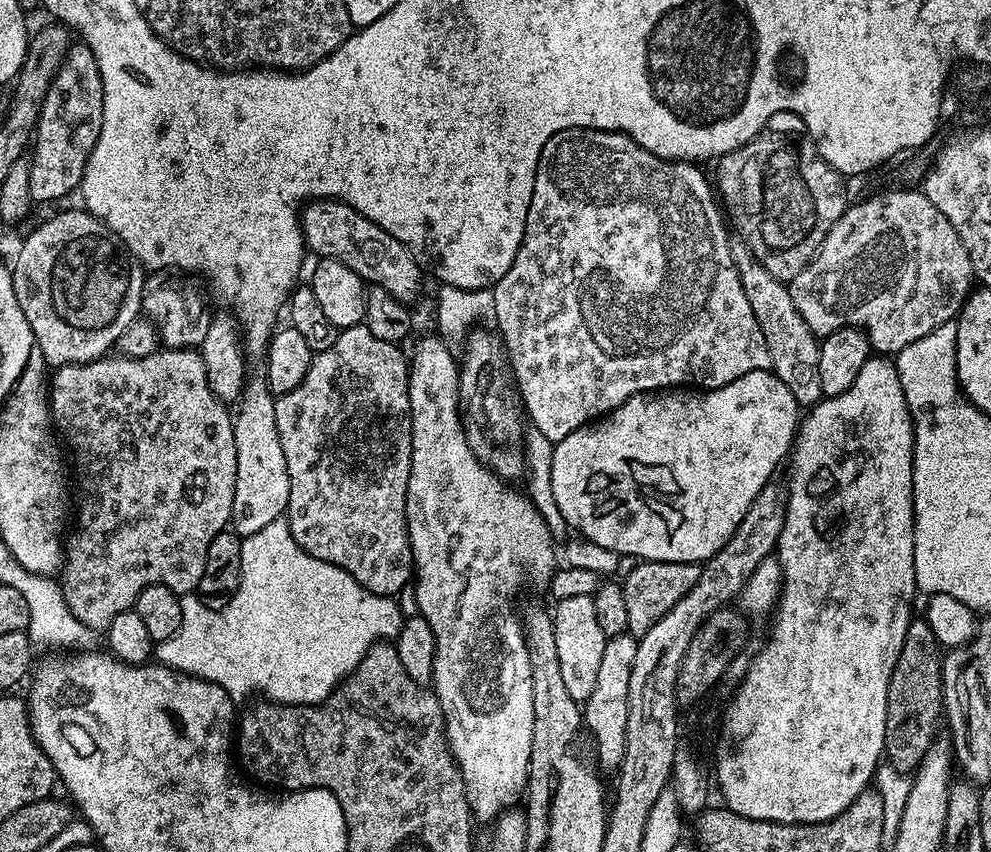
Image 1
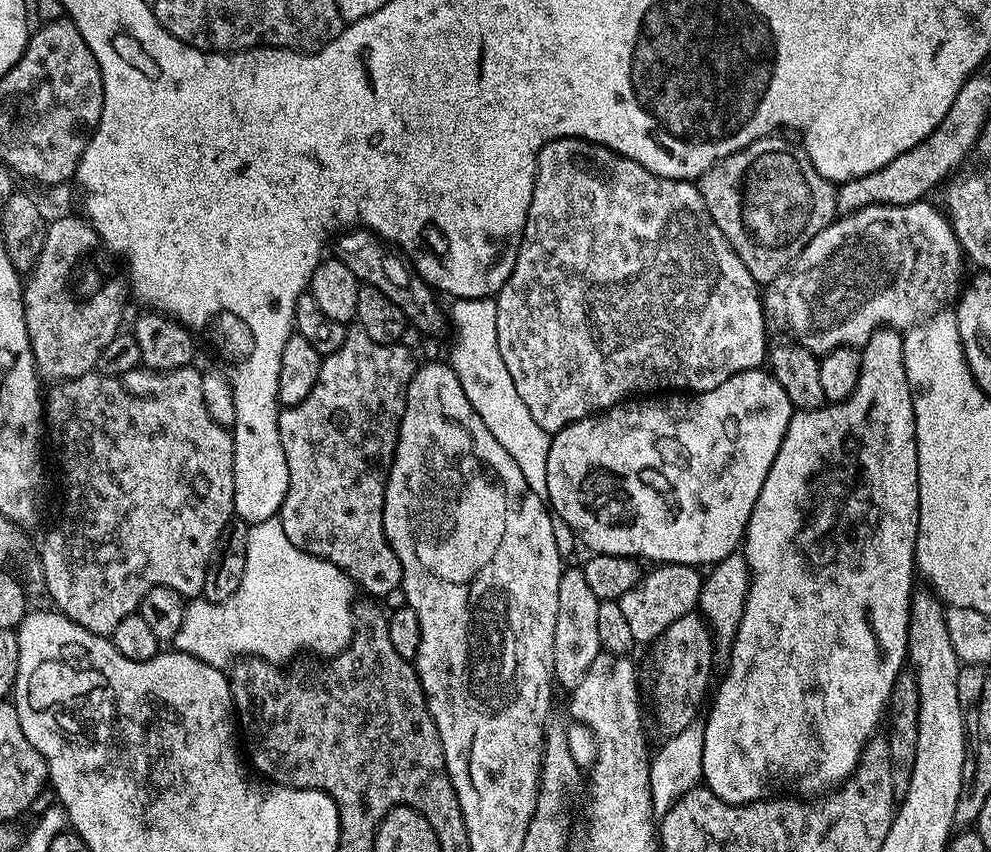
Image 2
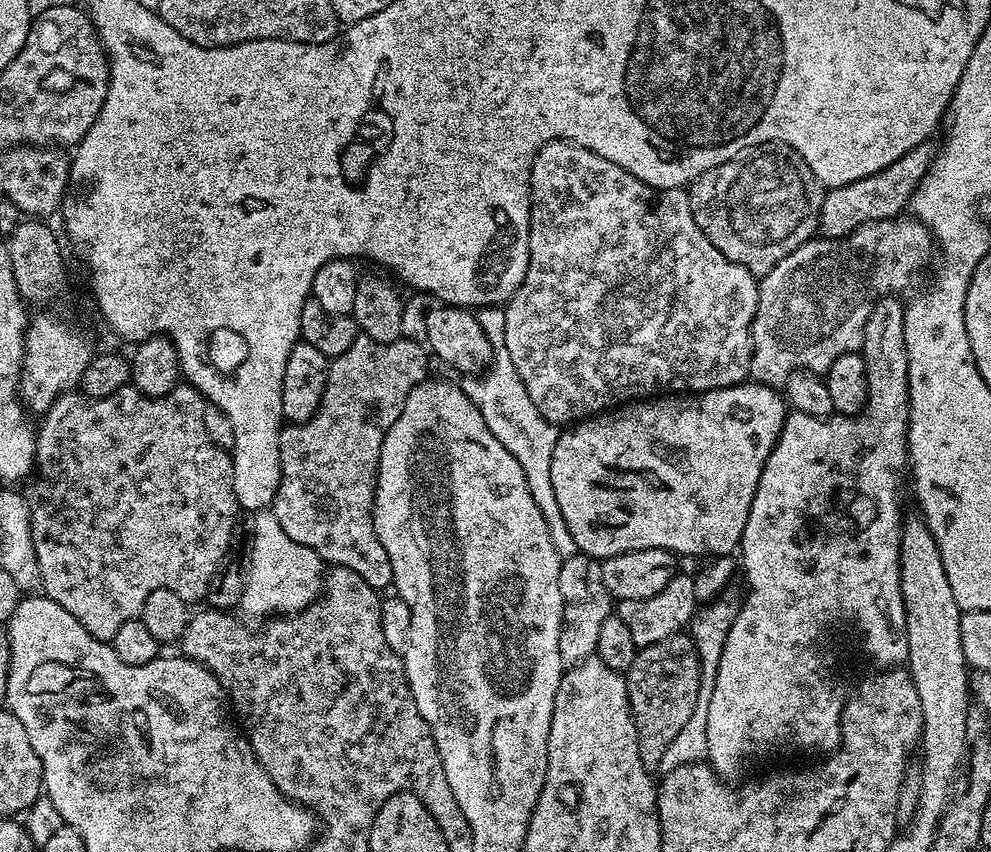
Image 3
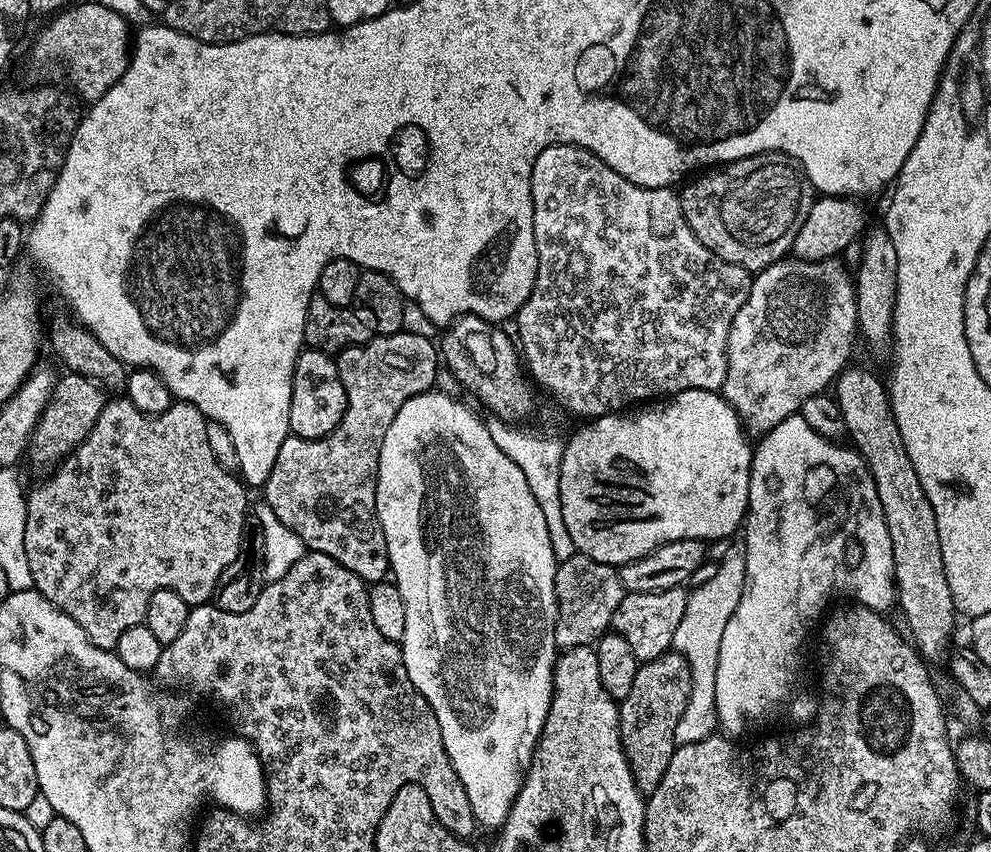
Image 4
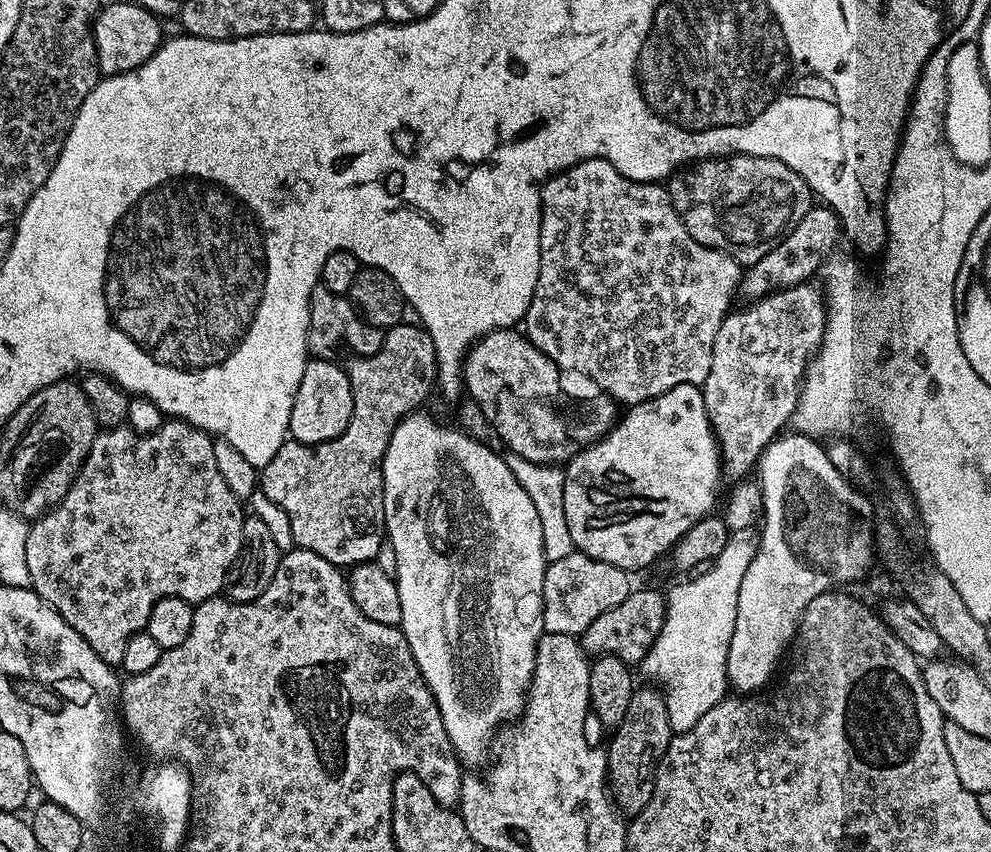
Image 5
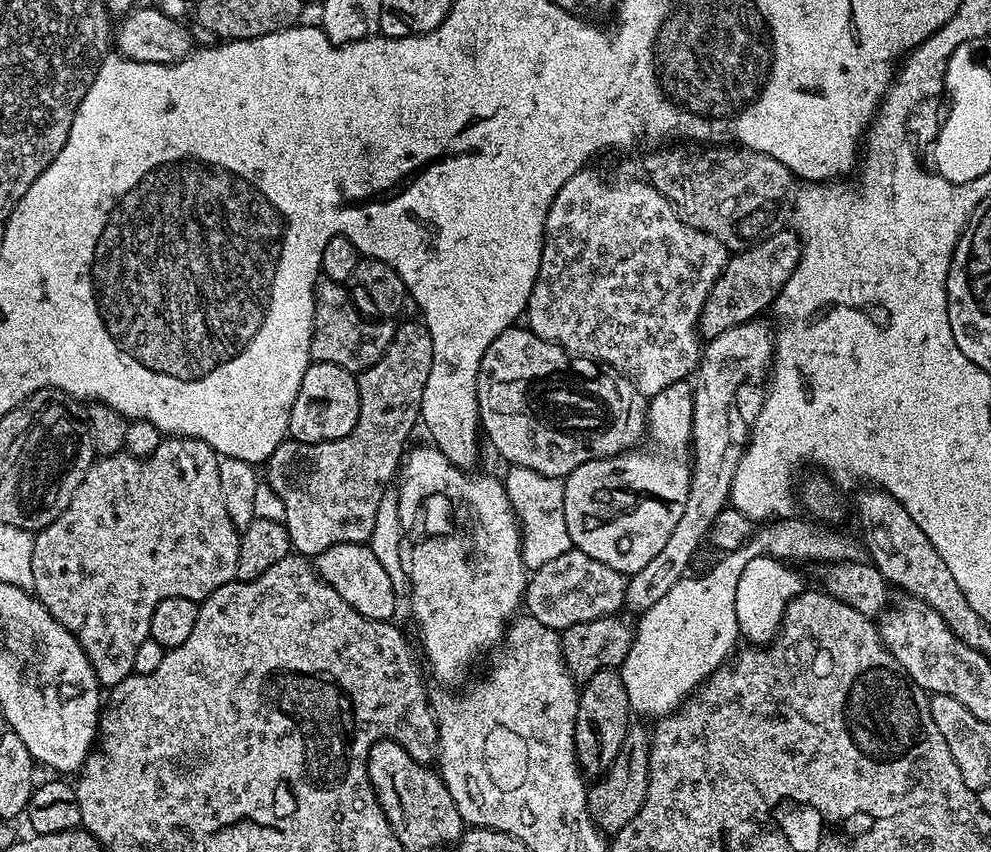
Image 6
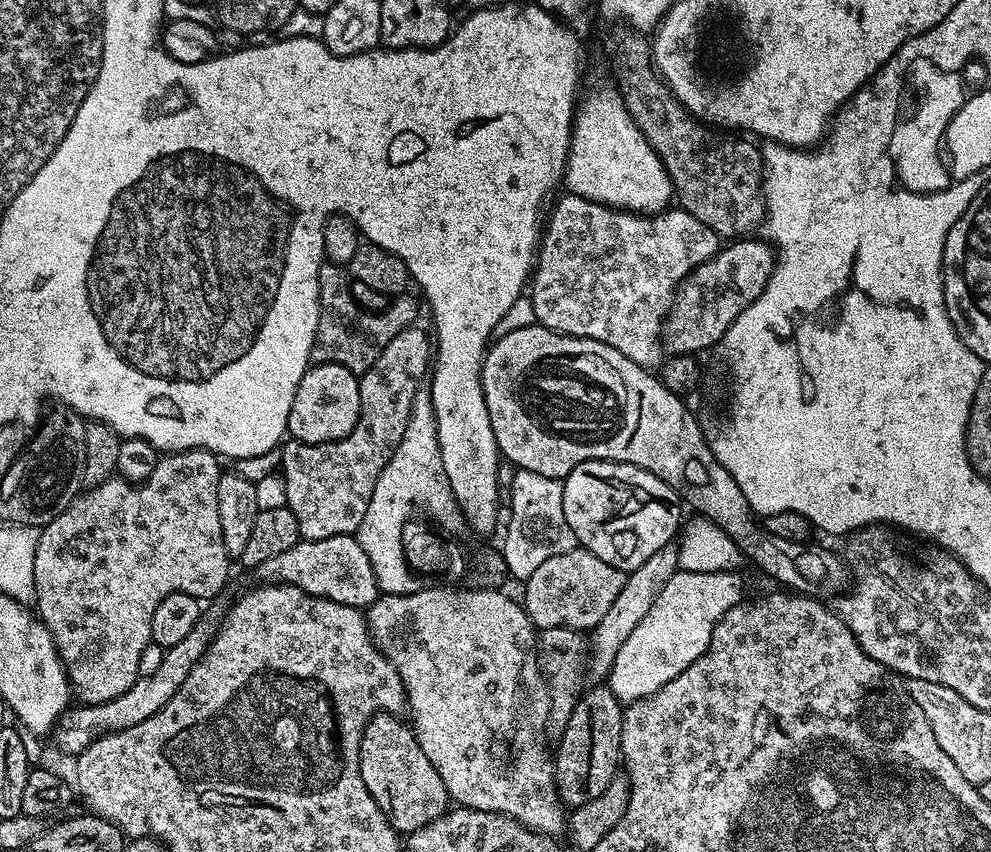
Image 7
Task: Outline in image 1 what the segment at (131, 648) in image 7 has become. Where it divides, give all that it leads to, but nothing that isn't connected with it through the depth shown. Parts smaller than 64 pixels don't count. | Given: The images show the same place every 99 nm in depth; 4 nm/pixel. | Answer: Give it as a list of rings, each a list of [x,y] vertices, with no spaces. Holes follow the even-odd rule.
[[[164,348],[146,358],[133,360],[119,354],[108,354],[88,364],[61,364],[53,372],[56,373],[52,376],[50,387],[50,420],[62,440],[64,435],[66,448],[68,443],[69,450],[76,455],[74,480],[80,483],[81,496],[80,517],[76,520],[72,537],[70,532],[64,544],[64,562],[58,584],[64,593],[66,606],[78,622],[93,630],[107,630],[118,614],[129,611],[135,605],[138,594],[142,594],[146,586],[165,584],[181,594],[192,594],[199,589],[202,570],[206,566],[206,550],[210,550],[210,542],[214,542],[214,538],[229,527],[232,519],[238,474],[238,454],[232,429],[234,420],[229,409],[220,403],[210,388],[199,351],[190,348]]]

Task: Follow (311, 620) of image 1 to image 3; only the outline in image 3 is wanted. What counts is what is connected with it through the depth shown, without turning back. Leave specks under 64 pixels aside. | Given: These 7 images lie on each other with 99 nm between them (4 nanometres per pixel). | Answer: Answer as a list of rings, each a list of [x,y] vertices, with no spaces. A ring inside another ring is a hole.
[[[270,510],[255,513],[251,520],[252,557],[246,563],[244,593],[238,605],[239,611],[244,611],[245,617],[268,618],[273,614],[291,614],[308,607],[321,595],[326,575],[325,561],[314,550],[294,542],[294,538],[290,538],[290,534],[278,526],[278,518]]]

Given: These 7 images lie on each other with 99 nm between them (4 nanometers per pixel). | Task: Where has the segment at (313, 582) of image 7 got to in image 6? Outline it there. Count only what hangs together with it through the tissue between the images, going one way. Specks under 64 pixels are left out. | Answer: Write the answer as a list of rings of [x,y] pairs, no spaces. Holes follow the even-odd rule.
[[[367,543],[330,546],[325,552],[314,557],[314,567],[320,578],[334,586],[334,590],[338,590],[340,597],[354,610],[358,610],[358,614],[371,620],[393,619],[392,615],[395,614],[398,603],[394,585],[386,575],[382,562],[378,562],[374,550]]]

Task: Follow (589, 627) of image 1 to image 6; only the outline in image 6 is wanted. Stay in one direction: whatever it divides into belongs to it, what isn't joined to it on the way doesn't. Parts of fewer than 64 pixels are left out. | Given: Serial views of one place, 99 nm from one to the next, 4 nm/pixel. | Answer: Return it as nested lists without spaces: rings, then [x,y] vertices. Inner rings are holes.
[[[573,550],[553,558],[529,575],[523,607],[527,615],[538,618],[542,626],[563,630],[578,622],[617,615],[625,607],[627,585],[625,573],[610,570],[606,562],[598,562],[598,558],[590,558],[590,554]]]

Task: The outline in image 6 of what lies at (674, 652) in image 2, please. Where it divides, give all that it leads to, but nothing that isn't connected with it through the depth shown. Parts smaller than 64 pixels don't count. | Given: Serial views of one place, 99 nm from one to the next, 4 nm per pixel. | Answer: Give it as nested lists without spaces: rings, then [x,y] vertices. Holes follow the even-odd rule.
[[[633,723],[628,729],[626,738],[622,742],[622,750],[618,750],[618,758],[610,762],[603,776],[599,777],[588,789],[588,813],[596,824],[596,827],[605,834],[615,834],[630,822],[642,810],[642,802],[646,802],[646,790],[650,778],[650,732],[646,727]]]

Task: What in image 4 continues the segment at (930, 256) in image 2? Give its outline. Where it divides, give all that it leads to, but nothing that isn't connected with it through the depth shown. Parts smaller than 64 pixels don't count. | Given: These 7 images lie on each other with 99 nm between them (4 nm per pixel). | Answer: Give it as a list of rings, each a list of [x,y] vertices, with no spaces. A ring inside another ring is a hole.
[[[785,258],[752,276],[752,285],[748,291],[746,302],[742,302],[742,310],[738,310],[738,314],[734,314],[732,325],[730,326],[728,350],[726,353],[728,369],[726,370],[722,395],[724,401],[739,414],[741,424],[744,425],[745,429],[753,437],[759,438],[764,433],[769,432],[774,426],[778,426],[778,422],[797,415],[802,402],[806,402],[806,398],[811,396],[821,395],[827,389],[824,387],[827,384],[829,387],[849,363],[848,354],[852,350],[852,342],[858,338],[858,329],[856,327],[856,285],[853,273],[850,271],[850,268],[843,264],[842,260],[840,258],[833,258],[822,261],[804,261],[797,258]]]

